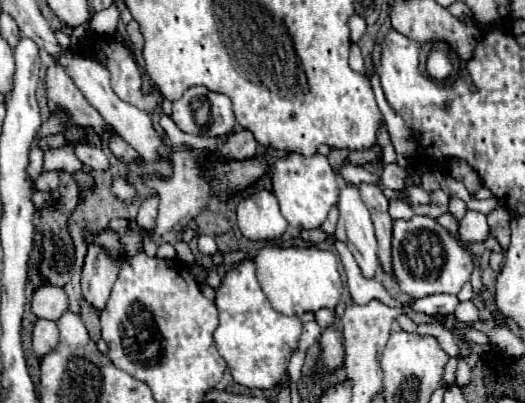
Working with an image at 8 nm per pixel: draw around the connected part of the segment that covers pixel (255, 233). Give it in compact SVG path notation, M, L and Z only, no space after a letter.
M266 189L240 199L236 217L242 235L252 241L268 241L280 237L288 227L286 219L280 213L278 199L272 191Z

